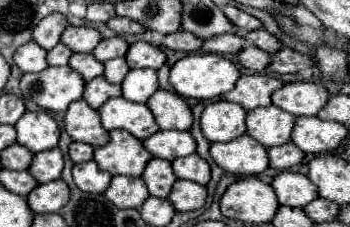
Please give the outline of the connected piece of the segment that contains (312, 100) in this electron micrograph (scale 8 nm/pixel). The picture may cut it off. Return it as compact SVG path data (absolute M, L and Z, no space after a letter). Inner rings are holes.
M285 83L271 95L273 105L295 117L317 115L327 99L327 89L317 83Z

